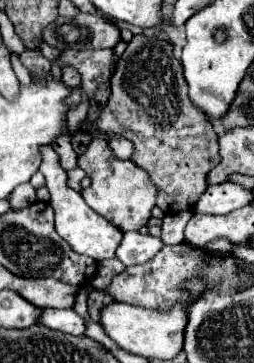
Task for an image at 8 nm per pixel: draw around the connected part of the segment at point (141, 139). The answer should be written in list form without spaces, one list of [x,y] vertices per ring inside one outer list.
[[[138,34],[138,40],[132,40],[112,76],[112,96],[108,106],[100,112],[98,128],[106,136],[122,136],[134,144],[134,152],[130,160],[150,174],[158,190],[156,206],[164,214],[176,214],[182,210],[192,210],[202,192],[206,190],[206,174],[220,162],[218,156],[218,136],[212,124],[192,106],[188,98],[186,80],[182,76],[182,64],[174,56],[172,46],[160,38],[148,38]]]

